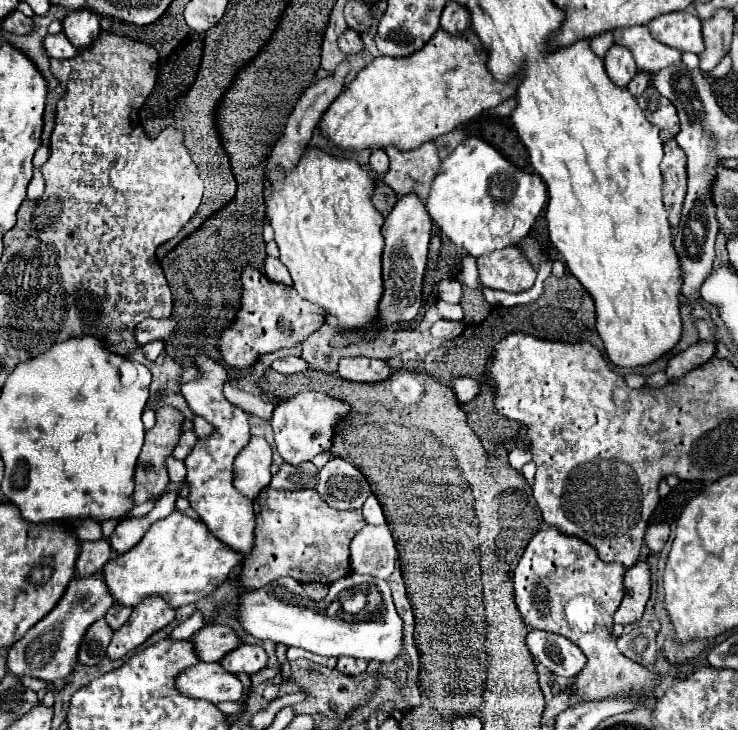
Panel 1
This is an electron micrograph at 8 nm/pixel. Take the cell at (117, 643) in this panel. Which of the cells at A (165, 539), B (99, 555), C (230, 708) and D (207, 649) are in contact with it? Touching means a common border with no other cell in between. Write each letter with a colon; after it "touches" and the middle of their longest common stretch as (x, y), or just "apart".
A: touches (158, 597)
B: apart
C: apart
D: apart

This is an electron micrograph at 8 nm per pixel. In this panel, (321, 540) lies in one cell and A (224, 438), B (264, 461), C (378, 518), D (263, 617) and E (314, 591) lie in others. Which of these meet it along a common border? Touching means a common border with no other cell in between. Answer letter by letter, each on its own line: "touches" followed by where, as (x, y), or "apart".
A: touches (253, 531)
B: touches (260, 492)
C: touches (363, 516)
D: touches (276, 580)
E: touches (316, 581)

